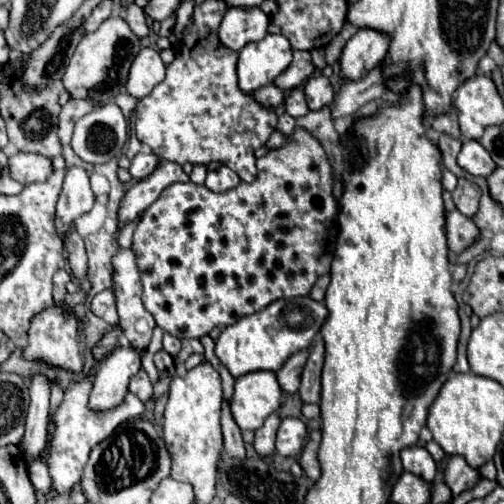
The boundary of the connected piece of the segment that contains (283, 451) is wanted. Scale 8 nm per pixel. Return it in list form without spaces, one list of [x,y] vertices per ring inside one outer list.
[[[285,417],[281,421],[281,427],[277,431],[277,441],[275,441],[275,451],[281,457],[295,457],[301,453],[303,443],[307,437],[307,427],[301,419]]]

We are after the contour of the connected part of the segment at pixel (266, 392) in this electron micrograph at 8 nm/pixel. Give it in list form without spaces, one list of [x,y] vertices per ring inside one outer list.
[[[253,371],[235,381],[231,411],[235,423],[245,429],[259,429],[267,415],[279,409],[283,391],[271,371]]]

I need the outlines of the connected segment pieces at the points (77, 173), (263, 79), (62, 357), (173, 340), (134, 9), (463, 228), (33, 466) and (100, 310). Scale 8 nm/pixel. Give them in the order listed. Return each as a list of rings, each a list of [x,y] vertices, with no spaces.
[[[69,167],[57,201],[57,233],[65,235],[69,225],[75,223],[77,217],[85,215],[93,207],[93,203],[95,195],[89,185],[89,173],[83,167]]]
[[[265,35],[257,43],[247,43],[239,51],[239,87],[247,93],[269,85],[279,77],[291,63],[293,49],[283,35]]]
[[[51,307],[47,311],[41,311],[29,329],[29,341],[25,347],[25,357],[27,359],[41,359],[45,363],[51,363],[55,367],[63,367],[63,369],[71,369],[75,373],[79,373],[83,369],[83,359],[77,347],[77,333],[79,333],[79,323],[77,317],[73,313],[65,315],[59,307]]]
[[[163,333],[163,349],[165,349],[171,357],[175,357],[175,355],[181,351],[181,341],[179,341],[177,337],[169,335],[169,333]]]
[[[131,3],[127,7],[127,15],[125,15],[125,21],[129,23],[131,31],[137,35],[137,37],[145,37],[149,33],[149,25],[147,25],[147,17],[143,13],[141,7],[137,7],[135,3]]]
[[[457,209],[447,213],[447,241],[453,253],[459,255],[467,247],[471,247],[479,239],[479,235],[479,227],[469,217],[459,213]]]
[[[41,459],[39,461],[31,461],[27,465],[27,471],[29,471],[29,479],[31,483],[43,491],[45,495],[49,493],[49,487],[51,487],[51,477],[49,477],[49,471],[47,471],[47,463],[43,463]]]
[[[101,291],[99,295],[93,297],[93,301],[91,301],[91,311],[93,311],[97,317],[103,317],[105,311],[107,311],[111,305],[115,305],[115,295],[113,295],[111,291]]]

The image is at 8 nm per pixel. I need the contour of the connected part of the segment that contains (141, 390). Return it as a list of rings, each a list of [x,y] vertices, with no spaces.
[[[141,369],[137,375],[131,377],[131,383],[129,383],[129,391],[135,393],[143,403],[149,401],[153,397],[153,383],[149,381],[145,369]]]

